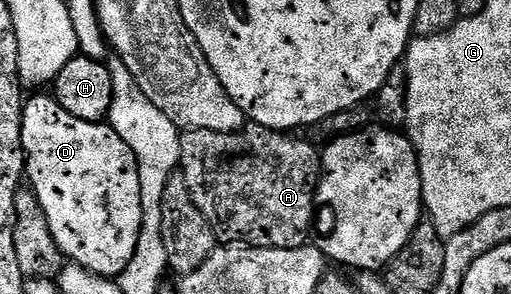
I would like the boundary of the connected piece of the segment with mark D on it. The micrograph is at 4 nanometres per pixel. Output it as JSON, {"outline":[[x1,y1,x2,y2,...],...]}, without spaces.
{"outline":[[42,94,31,95,34,97,32,97,31,100,29,97,29,99,25,101,24,107,22,109,22,149,24,149,24,151,26,152,25,175,28,177,29,183,32,185,35,194,38,196,40,206,44,206,44,214,48,214,48,226,52,226,52,234,56,238,56,246,60,246,60,250,62,251,63,257,65,257,67,261,79,264,82,267,86,268,88,271,95,272,95,274,100,276,105,276,109,278,121,277,122,272,128,266,128,262,132,262,132,258,136,254,136,250,138,249,138,243,140,242,140,230,142,229,142,195,140,194,140,174,138,173,138,163,136,162,136,158,132,154,132,150,128,146,128,142,124,142,124,138,120,138,120,134,116,134,116,130,114,128,111,128,109,123,94,123,92,121,81,121,80,118,76,118,72,114,68,113,68,111,64,110,63,106,60,106,57,103,53,95,38,95]]}

